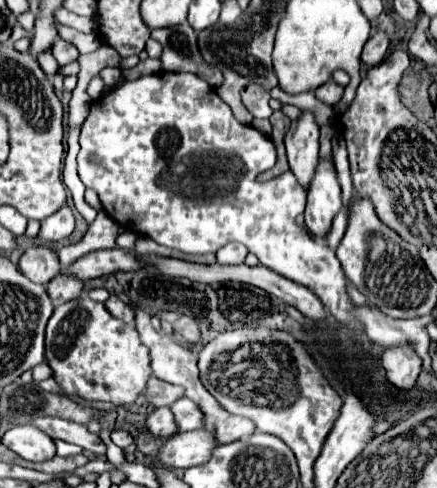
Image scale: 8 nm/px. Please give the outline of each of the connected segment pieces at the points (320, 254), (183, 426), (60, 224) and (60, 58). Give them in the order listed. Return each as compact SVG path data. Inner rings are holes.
M159 72L125 82L93 102L79 144L81 182L99 194L103 210L123 230L149 236L161 246L187 254L209 254L229 242L241 242L257 254L263 266L311 288L341 328L363 334L363 326L355 320L355 304L347 294L349 280L335 252L323 240L315 242L307 228L295 224L295 216L305 210L305 190L293 174L281 174L269 182L257 180L259 174L275 166L275 144L257 128L237 122L231 108L205 80L195 74ZM89 154L97 154L101 162L89 162Z
M181 398L171 404L171 410L175 414L175 422L179 426L179 432L203 428L203 412L199 412L199 406L193 400Z
M65 204L63 208L59 208L59 212L55 212L55 216L47 216L47 220L41 222L39 238L45 244L53 244L67 238L73 232L73 228L75 228L75 218L71 208Z
M57 40L51 50L53 50L53 56L59 62L59 66L65 66L79 58L79 50L75 48L75 44L71 44L67 40Z

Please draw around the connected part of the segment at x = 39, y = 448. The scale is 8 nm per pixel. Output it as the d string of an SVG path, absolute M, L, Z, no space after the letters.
M15 426L5 432L5 440L13 440L19 450L29 450L29 462L45 462L55 456L55 444L35 426Z

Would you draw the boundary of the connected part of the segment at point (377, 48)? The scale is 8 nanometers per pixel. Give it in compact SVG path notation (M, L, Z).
M379 32L375 36L371 36L363 48L363 54L361 54L361 62L365 66L377 66L385 54L387 54L387 48L389 48L389 36L385 32Z

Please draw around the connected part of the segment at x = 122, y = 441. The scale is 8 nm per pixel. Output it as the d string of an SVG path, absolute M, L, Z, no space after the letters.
M113 430L111 432L111 440L113 444L117 444L119 448L127 448L133 444L133 436L127 430Z

